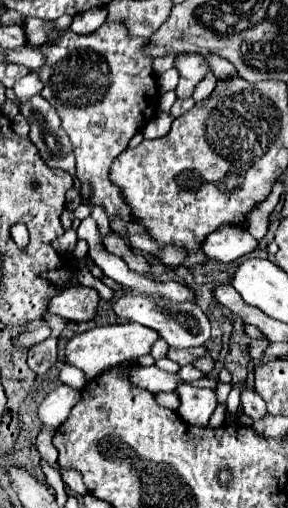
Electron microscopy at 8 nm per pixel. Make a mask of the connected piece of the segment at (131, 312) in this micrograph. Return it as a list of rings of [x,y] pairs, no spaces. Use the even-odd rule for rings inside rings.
[[[130,294],[122,296],[114,302],[114,312],[116,316],[128,320],[128,322],[140,322],[142,326],[154,328],[162,340],[170,344],[170,348],[194,348],[206,344],[210,336],[210,320],[208,316],[200,310],[200,306],[194,304],[172,304],[164,302],[160,298],[146,298],[142,294]]]

